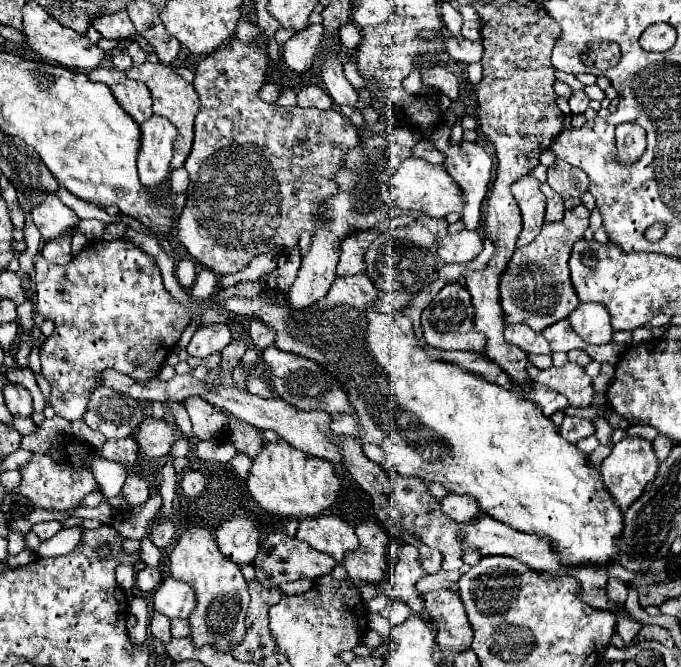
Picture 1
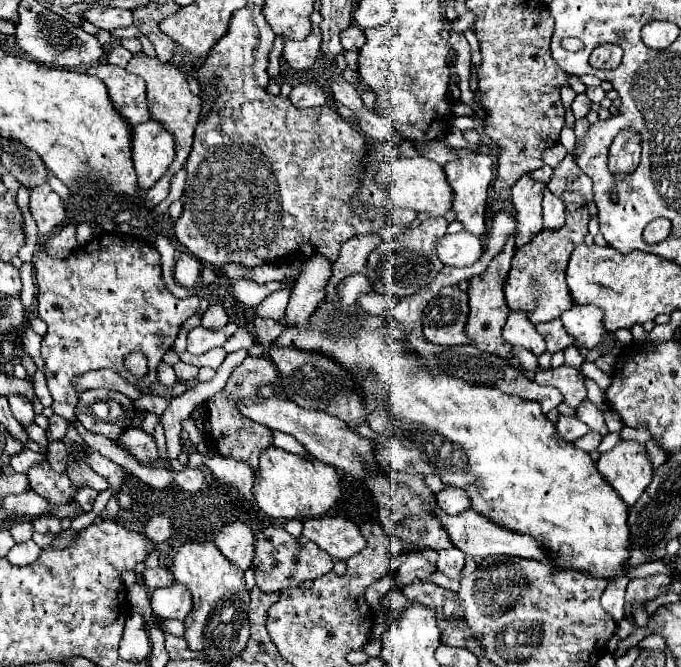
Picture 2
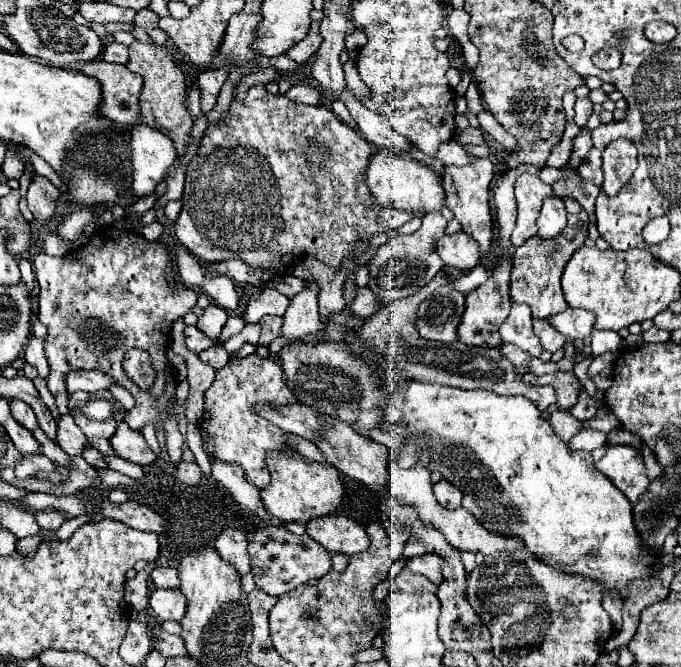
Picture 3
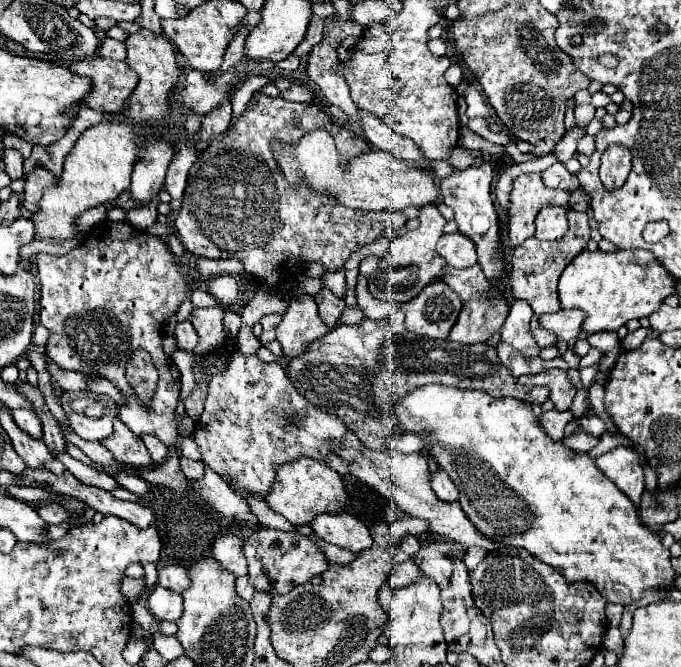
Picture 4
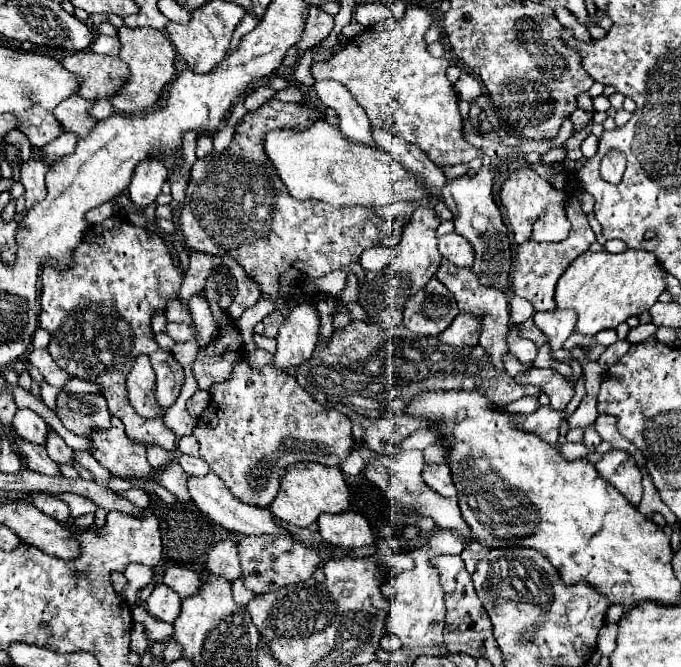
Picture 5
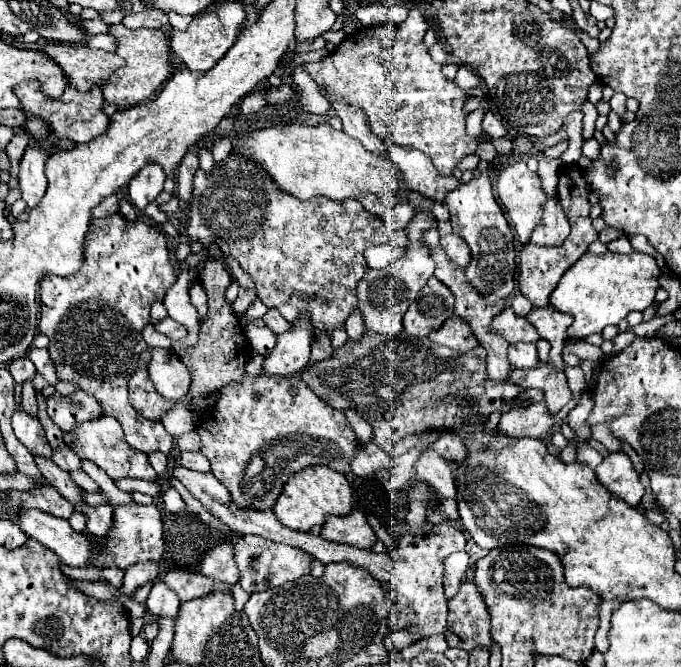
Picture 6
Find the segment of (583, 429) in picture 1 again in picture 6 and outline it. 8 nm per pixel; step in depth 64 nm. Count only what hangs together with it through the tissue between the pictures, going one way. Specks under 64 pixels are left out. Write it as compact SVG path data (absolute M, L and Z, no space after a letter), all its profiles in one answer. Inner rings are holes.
M542 402L516 406L502 414L498 422L498 434L508 438L552 438L552 416L546 414Z

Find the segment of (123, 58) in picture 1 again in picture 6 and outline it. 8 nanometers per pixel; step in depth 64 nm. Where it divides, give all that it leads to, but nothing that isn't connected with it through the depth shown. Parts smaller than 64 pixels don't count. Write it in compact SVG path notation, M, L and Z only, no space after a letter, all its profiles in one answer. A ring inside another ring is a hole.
M98 34L98 36L92 36L88 40L88 46L90 48L102 48L106 52L116 52L116 42L110 34Z

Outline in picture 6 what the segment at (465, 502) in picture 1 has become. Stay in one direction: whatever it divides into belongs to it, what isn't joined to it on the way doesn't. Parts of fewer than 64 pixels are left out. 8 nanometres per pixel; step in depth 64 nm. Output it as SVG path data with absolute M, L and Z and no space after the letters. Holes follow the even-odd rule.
M422 450L416 462L416 476L418 480L430 484L438 494L444 498L454 498L454 476L448 462L434 450Z

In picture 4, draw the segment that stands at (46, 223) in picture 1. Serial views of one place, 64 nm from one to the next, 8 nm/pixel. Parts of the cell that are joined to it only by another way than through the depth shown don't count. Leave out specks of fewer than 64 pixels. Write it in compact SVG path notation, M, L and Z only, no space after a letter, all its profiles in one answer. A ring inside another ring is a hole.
M34 166L34 170L24 178L26 180L26 192L24 192L24 206L34 212L38 210L38 202L42 200L44 186L50 186L56 182L56 176L46 170L44 166Z

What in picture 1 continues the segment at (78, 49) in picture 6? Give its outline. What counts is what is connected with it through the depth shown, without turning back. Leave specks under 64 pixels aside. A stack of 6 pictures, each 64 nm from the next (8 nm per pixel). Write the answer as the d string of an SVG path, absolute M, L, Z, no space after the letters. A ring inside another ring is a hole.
M94 68L88 72L88 78L94 82L104 82L136 124L142 124L152 116L150 90L142 82L128 78L126 72L118 68Z

